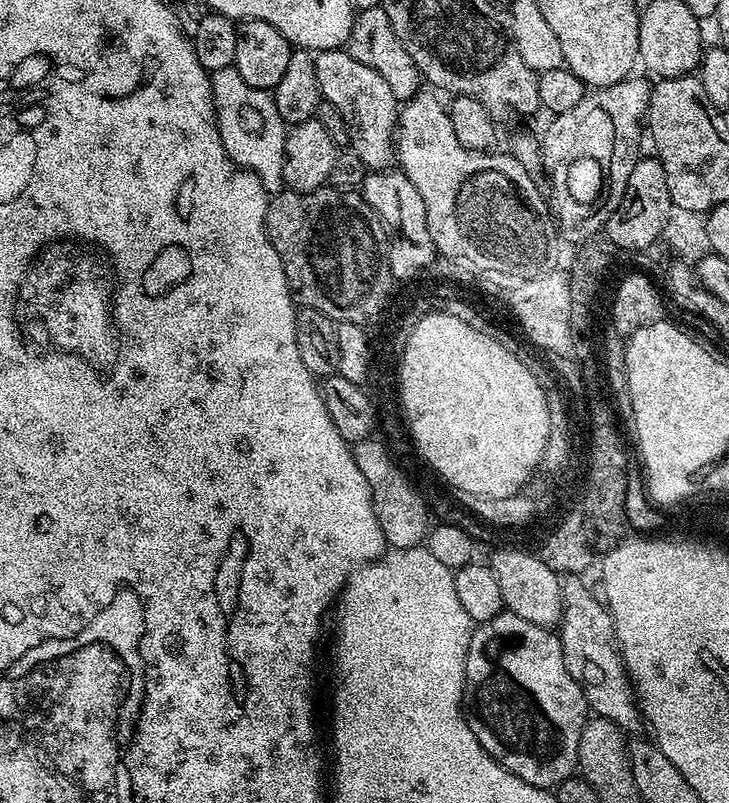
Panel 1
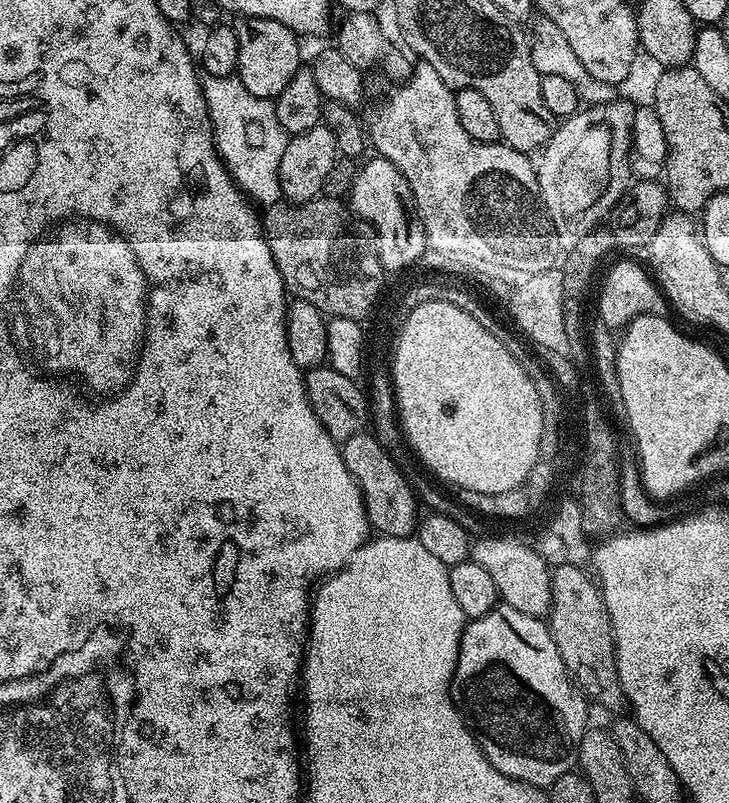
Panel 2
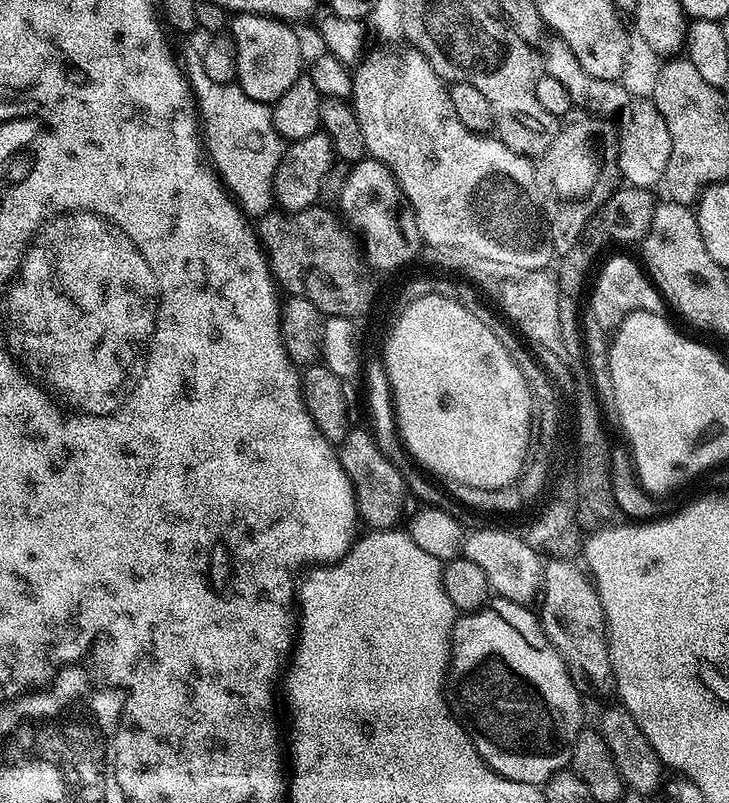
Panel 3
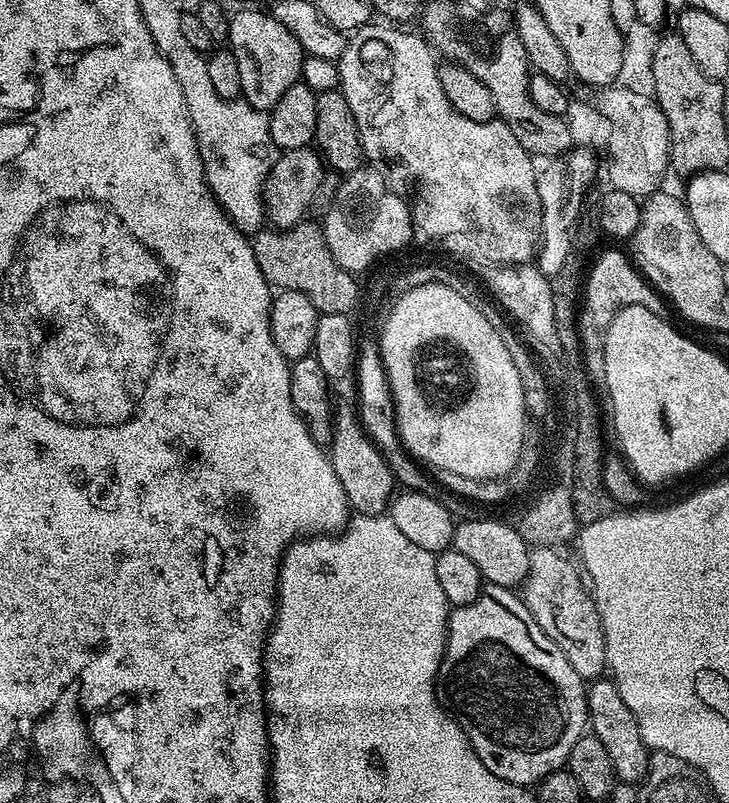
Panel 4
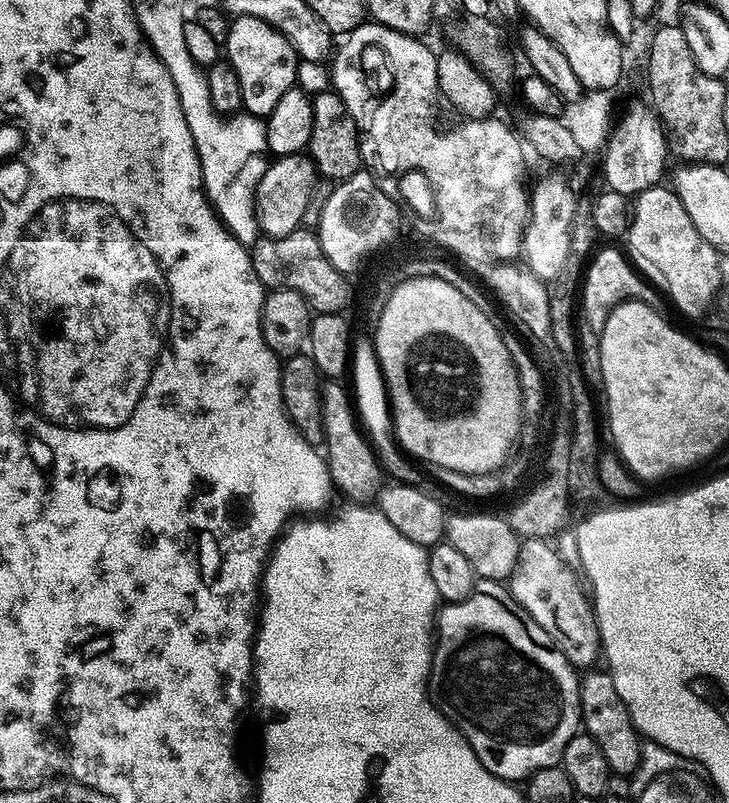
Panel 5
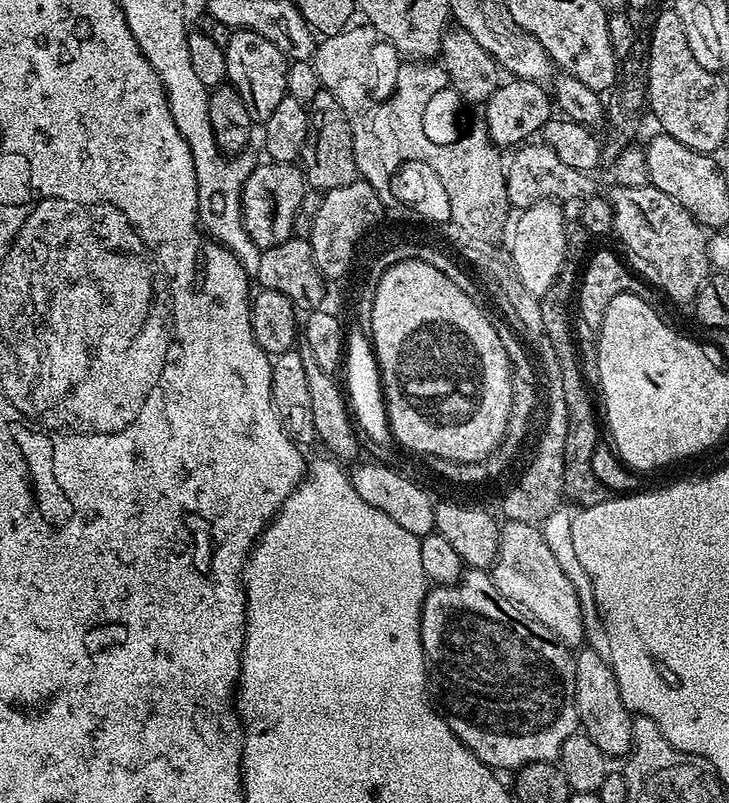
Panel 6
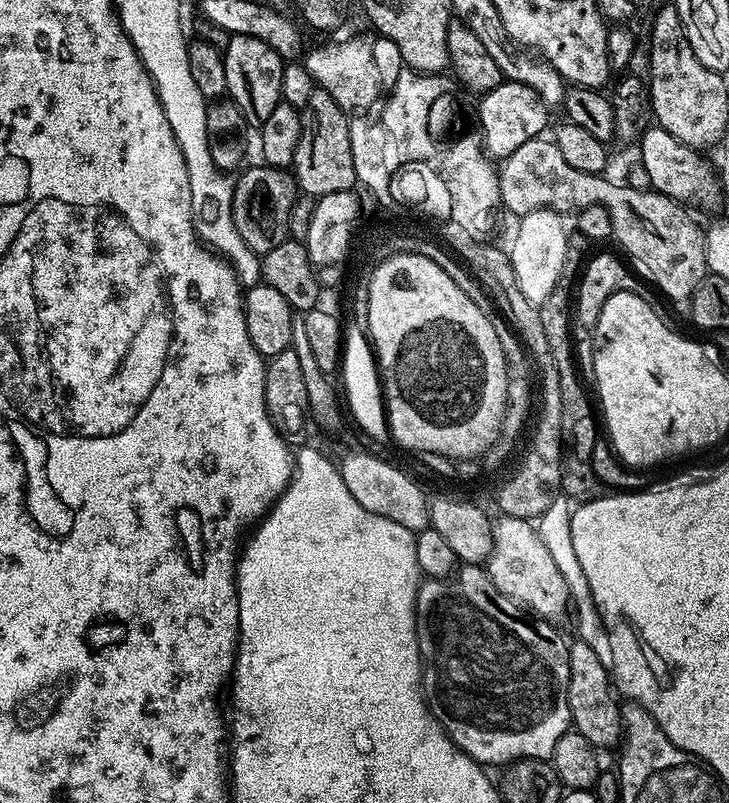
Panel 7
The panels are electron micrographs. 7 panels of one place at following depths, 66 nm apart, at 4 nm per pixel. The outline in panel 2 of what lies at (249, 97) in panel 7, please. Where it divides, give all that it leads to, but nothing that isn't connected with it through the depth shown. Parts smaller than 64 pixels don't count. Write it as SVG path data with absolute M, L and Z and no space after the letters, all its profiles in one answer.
M240 16L237 21L234 24L238 34L238 66L235 75L240 77L242 86L246 86L250 94L275 101L276 96L286 90L290 78L294 78L294 74L302 67L301 37L282 26L282 22L270 18Z

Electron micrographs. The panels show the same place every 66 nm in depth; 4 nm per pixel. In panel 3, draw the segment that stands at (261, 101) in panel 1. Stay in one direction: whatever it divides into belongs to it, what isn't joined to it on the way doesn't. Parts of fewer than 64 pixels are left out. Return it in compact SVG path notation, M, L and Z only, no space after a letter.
M192 58L188 61L185 59L182 64L182 71L188 77L188 84L196 98L198 124L202 129L202 144L206 149L207 159L216 175L220 177L220 183L228 189L228 195L236 201L245 216L259 218L273 211L272 187L274 186L274 174L278 170L278 162L282 162L284 157L286 142L278 134L278 130L274 130L271 107L250 98L250 94L242 91L237 83L213 82L206 75L206 66L202 66L199 58Z

